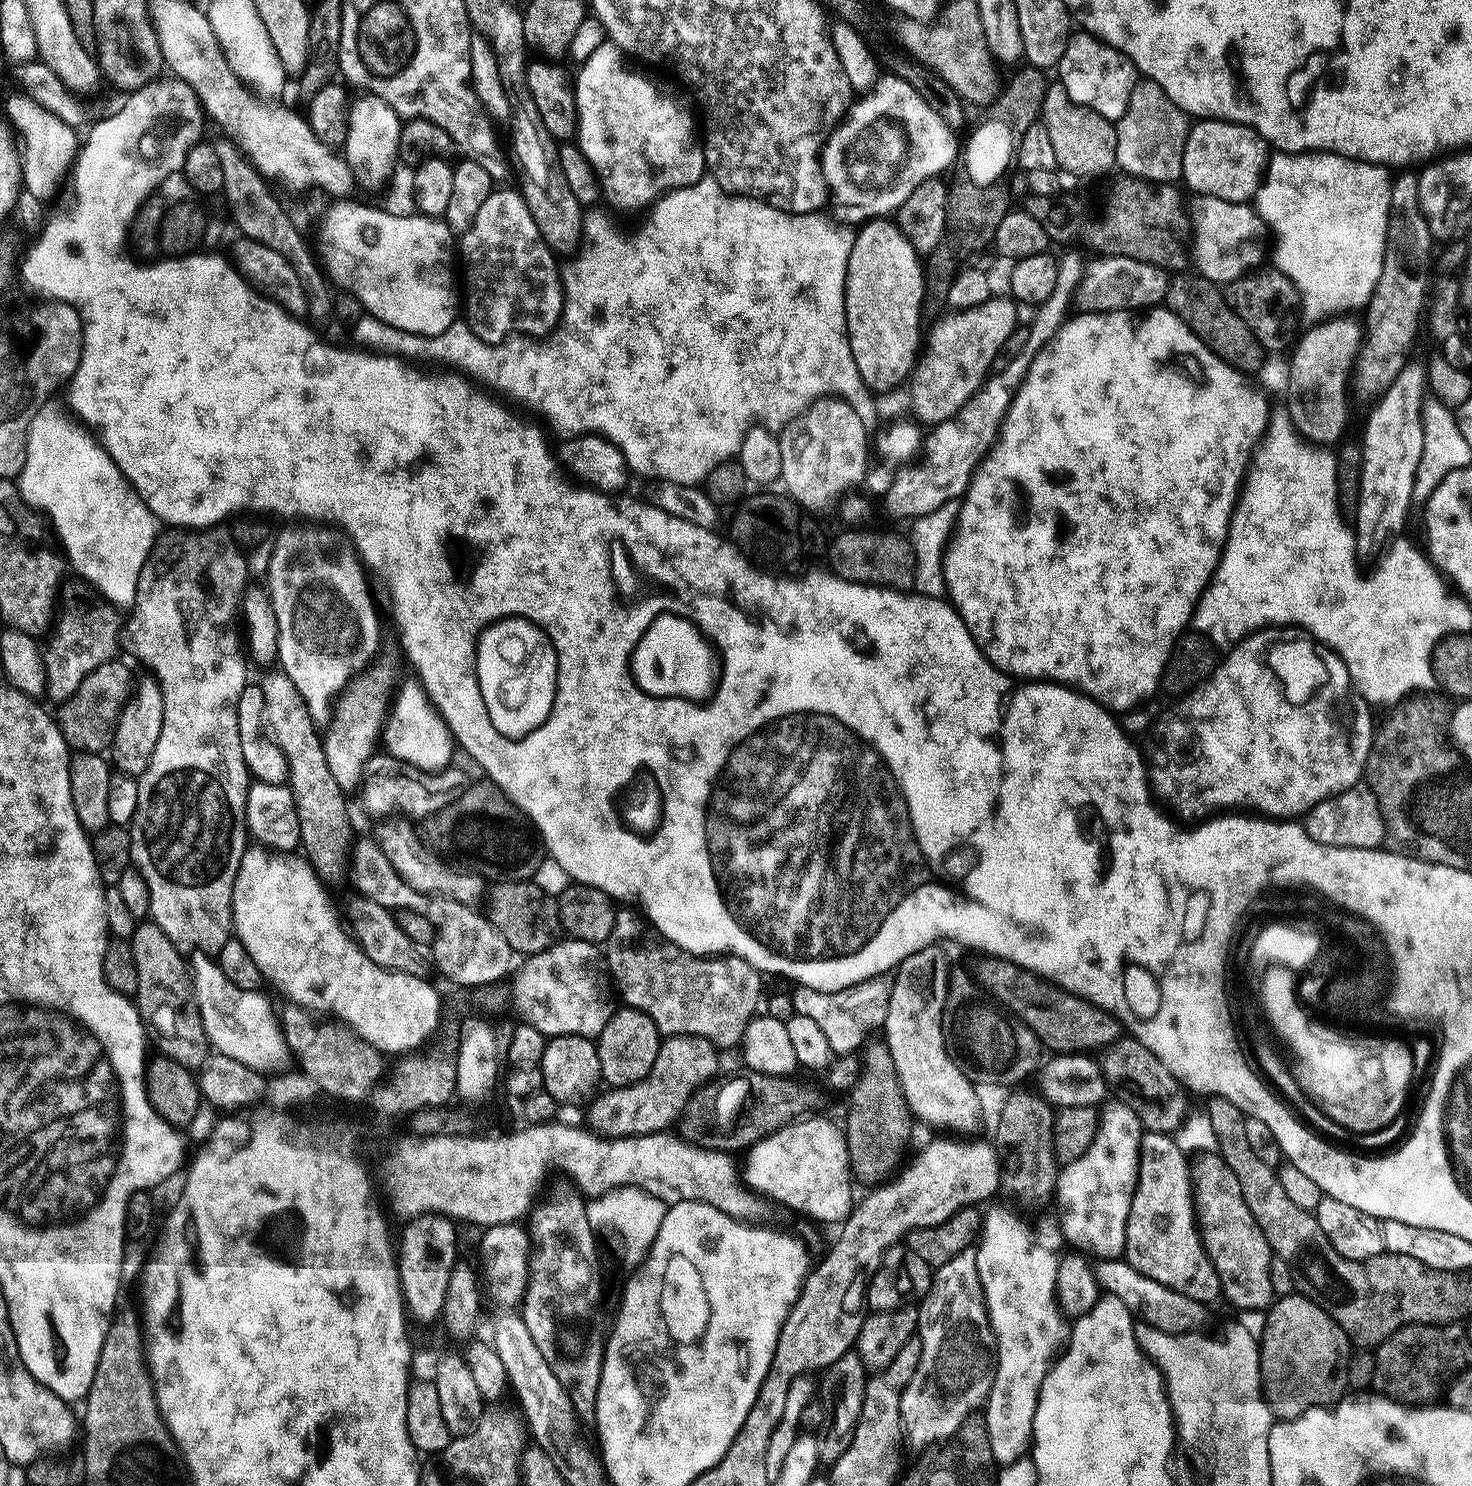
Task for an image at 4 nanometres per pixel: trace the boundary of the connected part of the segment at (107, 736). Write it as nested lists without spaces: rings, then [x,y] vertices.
[[[115,658],[98,666],[74,690],[72,696],[59,705],[60,732],[64,735],[69,749],[76,752],[95,752],[97,754],[111,749],[112,739],[116,733],[116,724],[134,692],[132,672],[126,665],[119,664],[119,662],[120,660]]]

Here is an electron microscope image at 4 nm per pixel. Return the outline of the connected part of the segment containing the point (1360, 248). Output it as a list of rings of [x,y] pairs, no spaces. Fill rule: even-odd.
[[[1332,152],[1276,154],[1269,159],[1254,207],[1267,231],[1276,235],[1275,267],[1300,291],[1300,308],[1309,325],[1319,325],[1327,321],[1327,316],[1352,314],[1371,299],[1382,272],[1391,189],[1392,180],[1381,165],[1365,164]]]

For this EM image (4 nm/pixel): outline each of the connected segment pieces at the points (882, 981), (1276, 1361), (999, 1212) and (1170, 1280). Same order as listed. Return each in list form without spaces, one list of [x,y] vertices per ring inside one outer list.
[[[872,976],[854,986],[833,992],[814,990],[805,984],[793,989],[790,995],[795,1015],[811,1018],[826,1033],[833,1053],[836,1054],[855,1053],[863,1049],[869,1043],[871,1032],[879,1033],[883,1029],[892,993],[892,985],[884,976]]]
[[[1291,1294],[1275,1301],[1267,1309],[1265,1332],[1258,1341],[1258,1384],[1262,1389],[1264,1401],[1277,1421],[1297,1420],[1303,1412],[1312,1408],[1335,1406],[1345,1399],[1348,1386],[1348,1358],[1354,1349],[1348,1342],[1348,1336],[1313,1300],[1305,1296]]]
[[[1002,1208],[989,1210],[984,1218],[984,1233],[980,1236],[980,1244],[978,1243],[978,1267],[980,1285],[984,1289],[985,1303],[988,1305],[990,1332],[994,1337],[992,1392],[996,1394],[989,1395],[986,1401],[986,1423],[992,1458],[1000,1466],[1009,1466],[1019,1461],[1023,1457],[1020,1455],[1029,1451],[1032,1442],[1032,1419],[1036,1413],[1036,1403],[1040,1401],[1040,1387],[1058,1349],[1066,1340],[1066,1328],[1064,1332],[1063,1324],[1065,1321],[1055,1301],[1059,1265],[1058,1255],[1056,1256],[1050,1245],[1035,1244],[1032,1241],[1026,1223]]]
[[[1145,1131],[1144,1139],[1141,1141],[1140,1178],[1136,1184],[1136,1193],[1132,1196],[1126,1224],[1126,1262],[1139,1276],[1150,1278],[1155,1284],[1174,1290],[1186,1298],[1198,1301],[1199,1304],[1211,1306],[1216,1299],[1221,1299],[1220,1279],[1204,1250],[1204,1244],[1200,1241],[1192,1202],[1192,1173],[1189,1159],[1186,1157],[1185,1149],[1168,1135],[1167,1131]]]

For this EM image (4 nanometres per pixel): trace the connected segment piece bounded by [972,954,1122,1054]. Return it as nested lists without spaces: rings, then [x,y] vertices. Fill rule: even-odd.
[[[980,954],[975,958],[977,960],[972,964],[972,976],[976,979],[973,980],[975,987],[991,996],[1001,1008],[1023,1022],[1035,1036],[1039,1036],[1040,1043],[1045,1049],[1053,1048],[1051,1051],[1056,1054],[1092,1054],[1120,1039],[1122,1035],[1120,1021],[1114,1019],[1109,1012],[1094,1006],[1090,1001],[1083,1000],[1080,996],[1075,996],[1064,988],[1059,988],[1056,984],[1044,979],[1043,976],[1035,976],[1034,973],[1019,968],[1017,964],[1009,960],[1000,960],[997,956],[987,954]]]

